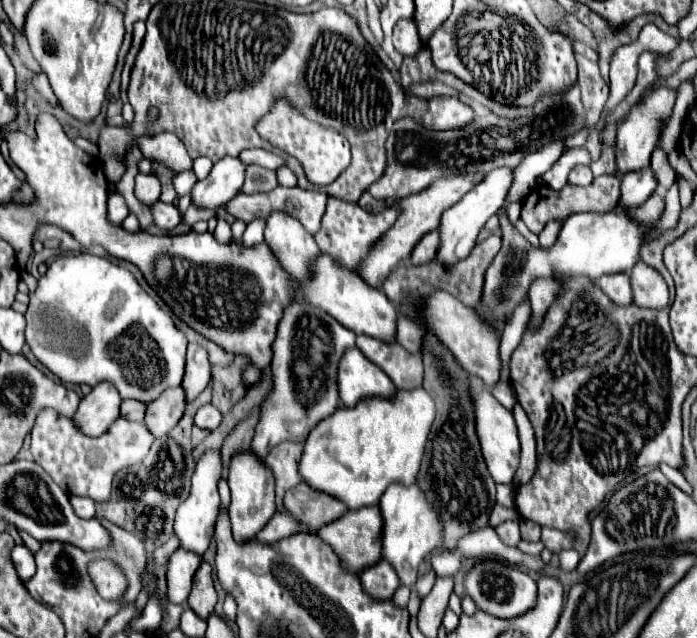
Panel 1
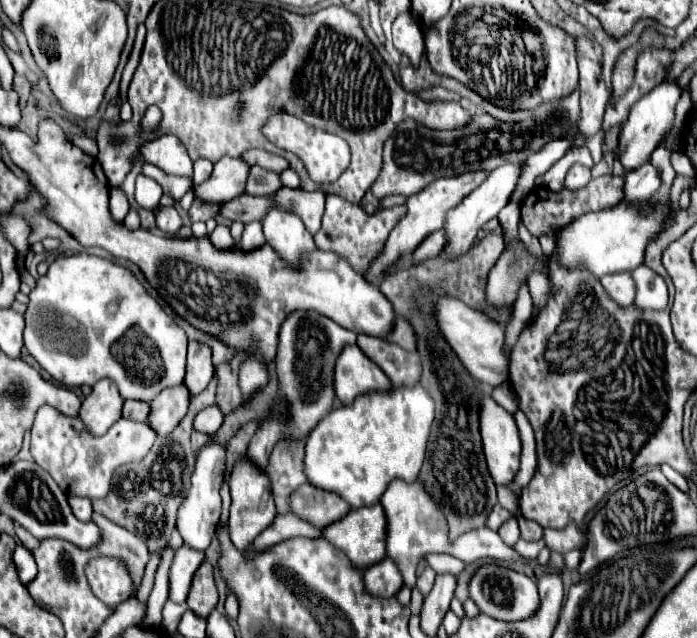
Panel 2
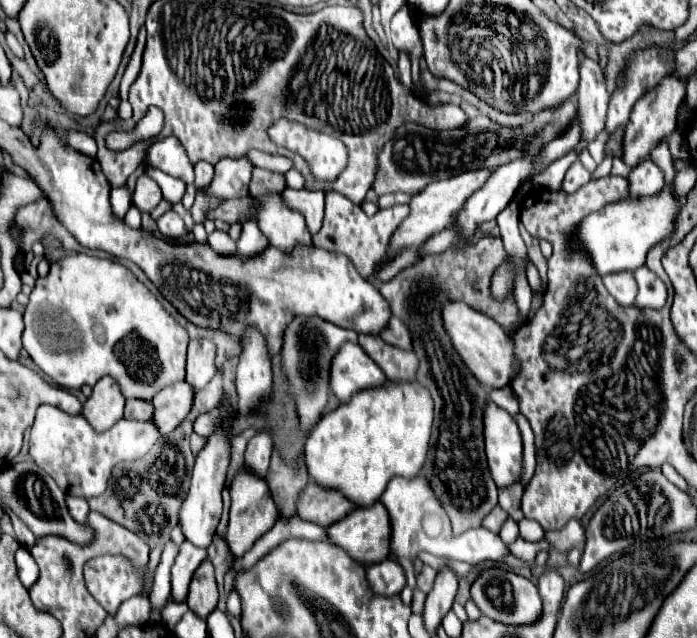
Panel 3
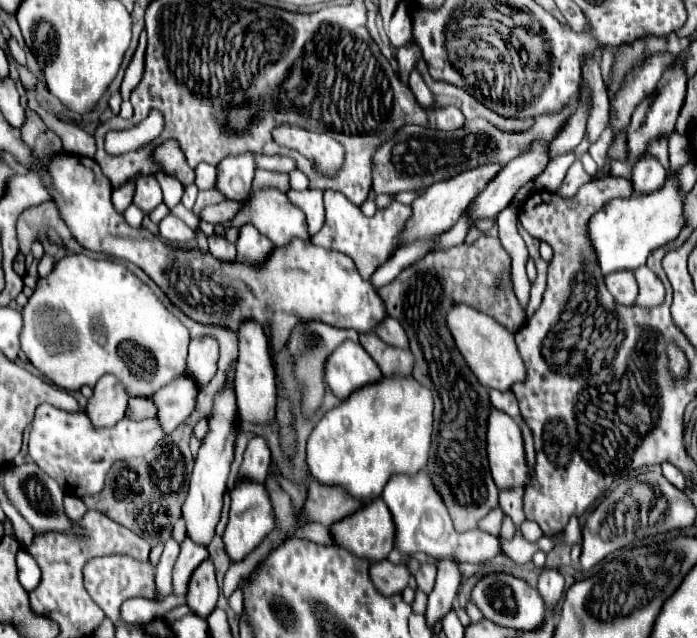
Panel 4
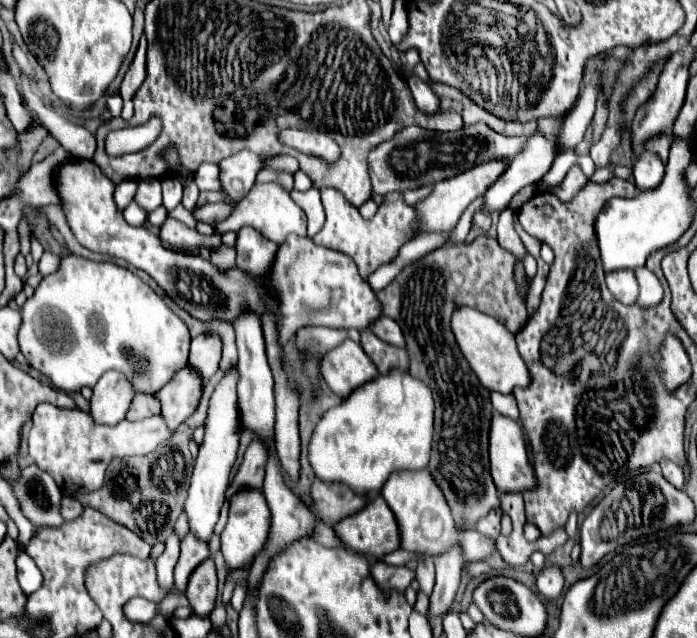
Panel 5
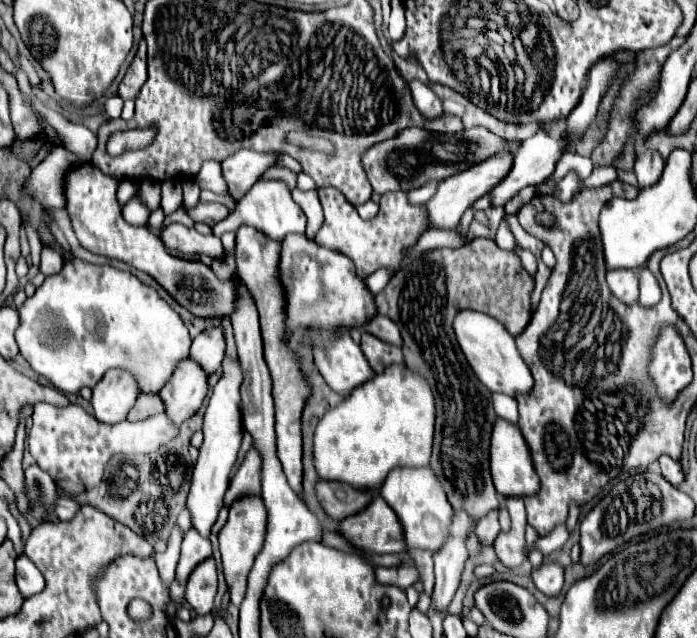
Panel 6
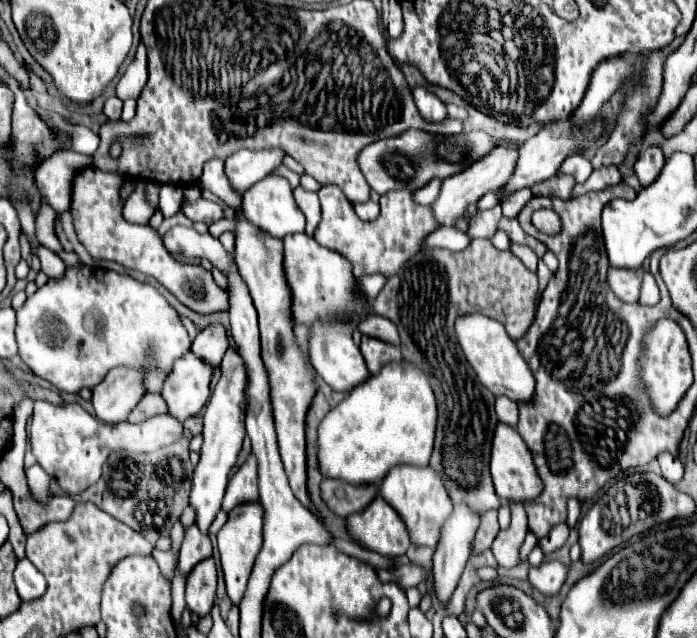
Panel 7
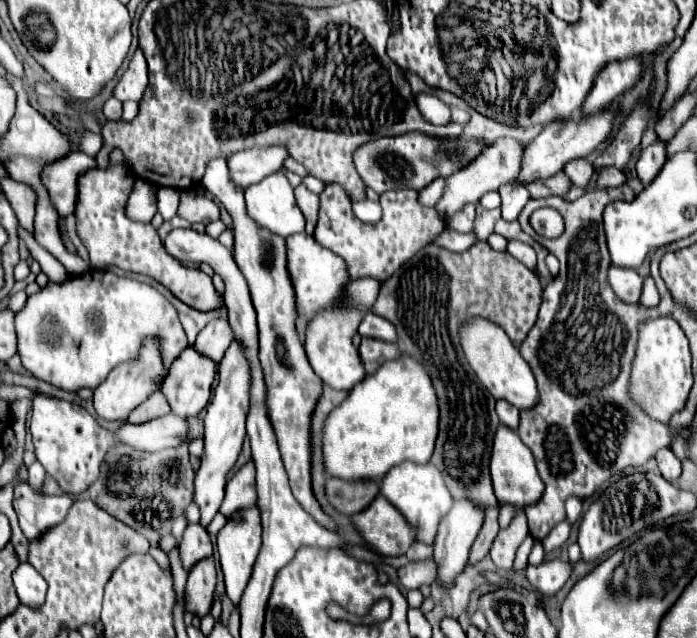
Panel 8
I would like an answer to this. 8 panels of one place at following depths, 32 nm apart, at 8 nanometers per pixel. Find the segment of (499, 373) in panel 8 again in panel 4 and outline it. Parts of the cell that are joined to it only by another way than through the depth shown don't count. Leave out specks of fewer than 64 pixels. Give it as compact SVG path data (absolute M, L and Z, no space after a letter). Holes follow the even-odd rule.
M456 304L448 312L448 328L456 340L460 354L464 356L480 384L484 384L486 388L506 392L512 388L512 384L526 380L526 368L516 350L514 334L508 332L502 324L498 324L492 316L478 312L466 304Z

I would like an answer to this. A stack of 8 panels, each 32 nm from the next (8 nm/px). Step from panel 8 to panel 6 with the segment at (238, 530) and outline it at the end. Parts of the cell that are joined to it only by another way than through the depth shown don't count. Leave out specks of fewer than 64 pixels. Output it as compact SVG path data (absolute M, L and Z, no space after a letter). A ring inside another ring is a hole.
M260 496L244 498L244 500L232 504L228 522L224 524L224 528L222 528L220 534L218 534L220 554L222 554L222 566L224 566L224 576L226 576L230 600L232 600L234 606L240 606L240 602L244 600L248 572L250 572L250 568L252 568L252 564L254 564L256 554L260 552L260 548L262 548L262 544L264 544L264 522L266 522L266 512L264 512L264 504L260 502Z

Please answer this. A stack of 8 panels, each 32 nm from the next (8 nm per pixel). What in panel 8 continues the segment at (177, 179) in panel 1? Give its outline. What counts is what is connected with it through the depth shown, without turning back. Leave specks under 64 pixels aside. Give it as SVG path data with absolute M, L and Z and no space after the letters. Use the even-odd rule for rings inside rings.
M158 188L158 212L162 214L164 220L170 220L176 214L178 202L180 202L180 190Z

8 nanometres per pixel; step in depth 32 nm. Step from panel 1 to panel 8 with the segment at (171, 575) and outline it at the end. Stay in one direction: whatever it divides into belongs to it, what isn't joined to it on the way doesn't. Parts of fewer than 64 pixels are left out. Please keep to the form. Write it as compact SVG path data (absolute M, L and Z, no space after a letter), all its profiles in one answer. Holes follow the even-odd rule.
M200 524L186 526L184 538L180 542L180 556L186 570L190 570L198 560L212 556L212 542L206 528L200 528Z

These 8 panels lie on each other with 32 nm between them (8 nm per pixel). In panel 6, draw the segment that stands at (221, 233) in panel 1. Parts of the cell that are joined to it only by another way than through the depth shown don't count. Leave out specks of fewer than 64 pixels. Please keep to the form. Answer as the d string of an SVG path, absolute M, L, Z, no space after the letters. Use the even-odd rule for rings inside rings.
M234 252L226 253L224 260L213 260L211 268L216 275L222 281L226 281L236 270L235 254Z

